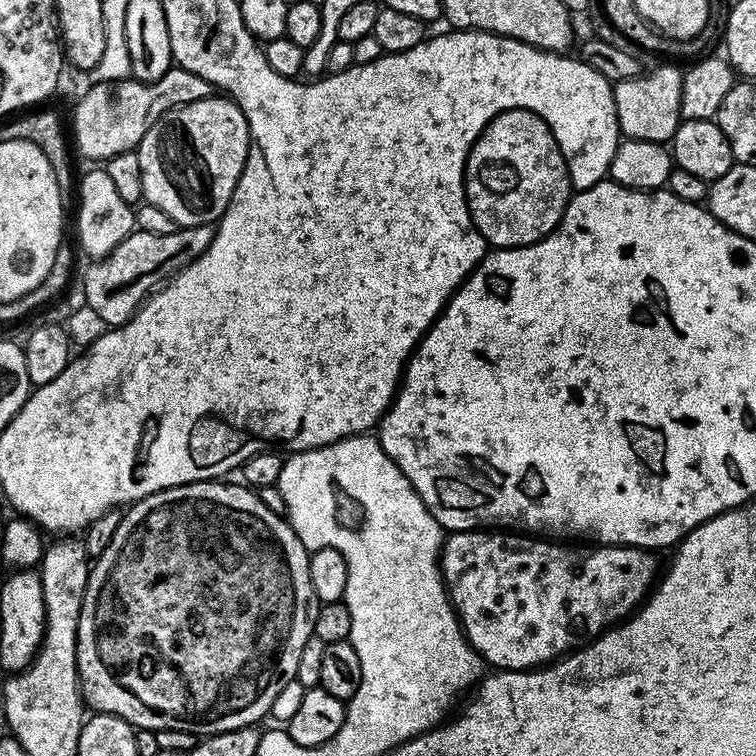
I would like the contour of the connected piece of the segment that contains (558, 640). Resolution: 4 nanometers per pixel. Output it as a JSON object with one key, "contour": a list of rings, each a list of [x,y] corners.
{"contour":[[[512,530],[453,532],[445,539],[444,547],[440,549],[440,574],[444,577],[452,607],[456,609],[456,615],[460,618],[460,626],[472,649],[479,654],[485,665],[496,670],[531,670],[547,666],[552,661],[573,651],[577,646],[601,636],[609,628],[627,620],[644,603],[657,583],[658,568],[656,572],[656,560],[652,557],[655,555],[651,551],[631,546],[596,546],[593,547],[593,552],[584,553],[575,552],[572,548],[563,548],[560,544],[563,543],[553,542],[548,538],[537,538],[532,534],[517,534]]]}

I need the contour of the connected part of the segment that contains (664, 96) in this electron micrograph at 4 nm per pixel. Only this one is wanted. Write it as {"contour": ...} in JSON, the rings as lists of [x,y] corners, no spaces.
{"contour":[[[664,62],[661,68],[652,68],[641,71],[639,76],[626,78],[612,85],[614,94],[614,110],[618,114],[618,126],[621,133],[629,140],[645,140],[646,142],[658,142],[667,145],[672,135],[678,130],[682,122],[680,103],[682,102],[682,82],[684,72],[676,69],[672,62]]]}

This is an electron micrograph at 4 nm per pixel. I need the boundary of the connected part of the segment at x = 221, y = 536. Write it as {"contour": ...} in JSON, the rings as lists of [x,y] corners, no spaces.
{"contour":[[[219,479],[196,480],[192,484],[167,488],[136,501],[121,515],[118,530],[114,530],[114,538],[110,546],[106,546],[106,554],[102,554],[91,565],[78,622],[76,669],[80,675],[80,694],[93,713],[105,712],[117,716],[137,730],[148,728],[155,733],[186,730],[197,738],[203,738],[260,722],[256,720],[271,713],[274,698],[278,698],[282,686],[296,679],[302,646],[306,646],[313,635],[314,597],[308,565],[310,554],[302,546],[298,534],[294,534],[288,525],[287,519],[274,514],[274,510],[266,510],[253,489],[240,482],[224,483],[228,482]]]}

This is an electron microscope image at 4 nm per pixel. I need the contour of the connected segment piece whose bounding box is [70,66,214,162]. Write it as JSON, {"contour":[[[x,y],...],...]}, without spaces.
{"contour":[[[173,66],[170,70],[166,70],[166,74],[162,74],[162,78],[157,80],[146,81],[129,78],[111,82],[96,82],[93,85],[93,88],[77,102],[76,109],[72,112],[72,124],[70,120],[70,136],[74,141],[75,151],[77,153],[80,151],[86,159],[92,160],[88,162],[107,162],[118,154],[139,149],[142,138],[148,133],[150,126],[154,126],[158,117],[164,115],[171,108],[181,108],[190,102],[204,100],[214,92],[212,84],[206,82],[206,78],[179,66]]]}

